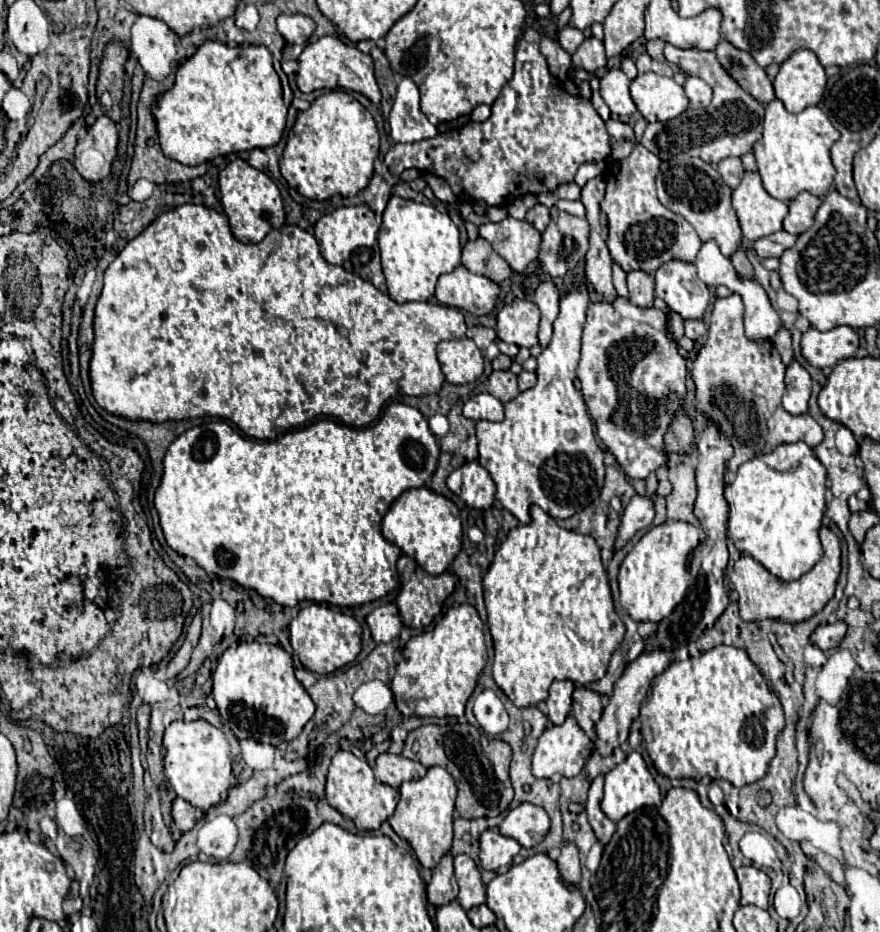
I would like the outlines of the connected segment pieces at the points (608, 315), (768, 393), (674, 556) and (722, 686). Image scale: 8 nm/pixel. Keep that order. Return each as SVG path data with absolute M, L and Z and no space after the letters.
M590 290L578 380L582 382L584 402L596 422L600 440L616 456L624 474L634 480L644 480L666 462L662 452L662 436L666 434L666 428L670 428L670 420L686 396L686 360L678 354L674 342L668 340L664 324L666 316L658 308L638 308L624 298L602 302L602 296Z
M732 294L728 298L718 298L712 308L710 328L708 328L708 340L700 348L692 378L696 384L696 404L698 410L708 418L714 420L722 432L726 432L726 438L734 444L734 458L728 464L728 470L736 474L740 464L746 460L752 460L758 454L766 454L774 450L778 444L786 442L806 442L810 448L818 446L824 438L822 428L816 424L812 416L790 416L782 408L782 392L784 392L784 372L786 366L782 364L778 350L772 344L754 344L752 340L746 340L744 336L744 304L738 294Z
M664 522L640 538L620 566L620 604L636 622L660 622L684 600L688 558L700 542L700 530L686 522Z
M722 644L700 654L698 658L672 662L662 676L656 676L650 698L642 704L640 722L646 750L660 774L670 780L700 780L704 776L724 778L736 788L742 788L766 776L768 764L776 754L776 736L784 730L784 712L776 692L748 658L748 652Z

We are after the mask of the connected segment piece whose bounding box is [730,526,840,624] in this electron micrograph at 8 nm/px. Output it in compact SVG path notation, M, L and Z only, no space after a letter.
M826 526L820 528L820 540L822 540L822 548L824 548L822 560L810 572L806 572L802 578L798 578L794 582L778 580L748 554L742 554L736 560L730 580L734 584L734 590L738 592L738 606L740 606L742 620L756 622L756 620L764 620L764 618L774 618L774 620L798 624L798 622L812 618L816 612L820 612L828 604L828 600L832 600L836 580L840 576L840 542L838 542L836 534Z

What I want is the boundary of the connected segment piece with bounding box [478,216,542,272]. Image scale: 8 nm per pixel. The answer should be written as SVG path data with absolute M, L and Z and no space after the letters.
M508 216L498 224L482 224L478 230L480 236L490 242L494 252L500 254L516 272L522 272L526 264L538 256L542 234L524 220Z

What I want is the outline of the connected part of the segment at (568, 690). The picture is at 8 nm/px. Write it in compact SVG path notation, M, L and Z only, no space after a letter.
M562 680L562 682L552 682L550 686L550 696L546 700L548 706L548 720L552 724L564 724L570 706L572 706L572 690L574 690L574 682L570 680Z

